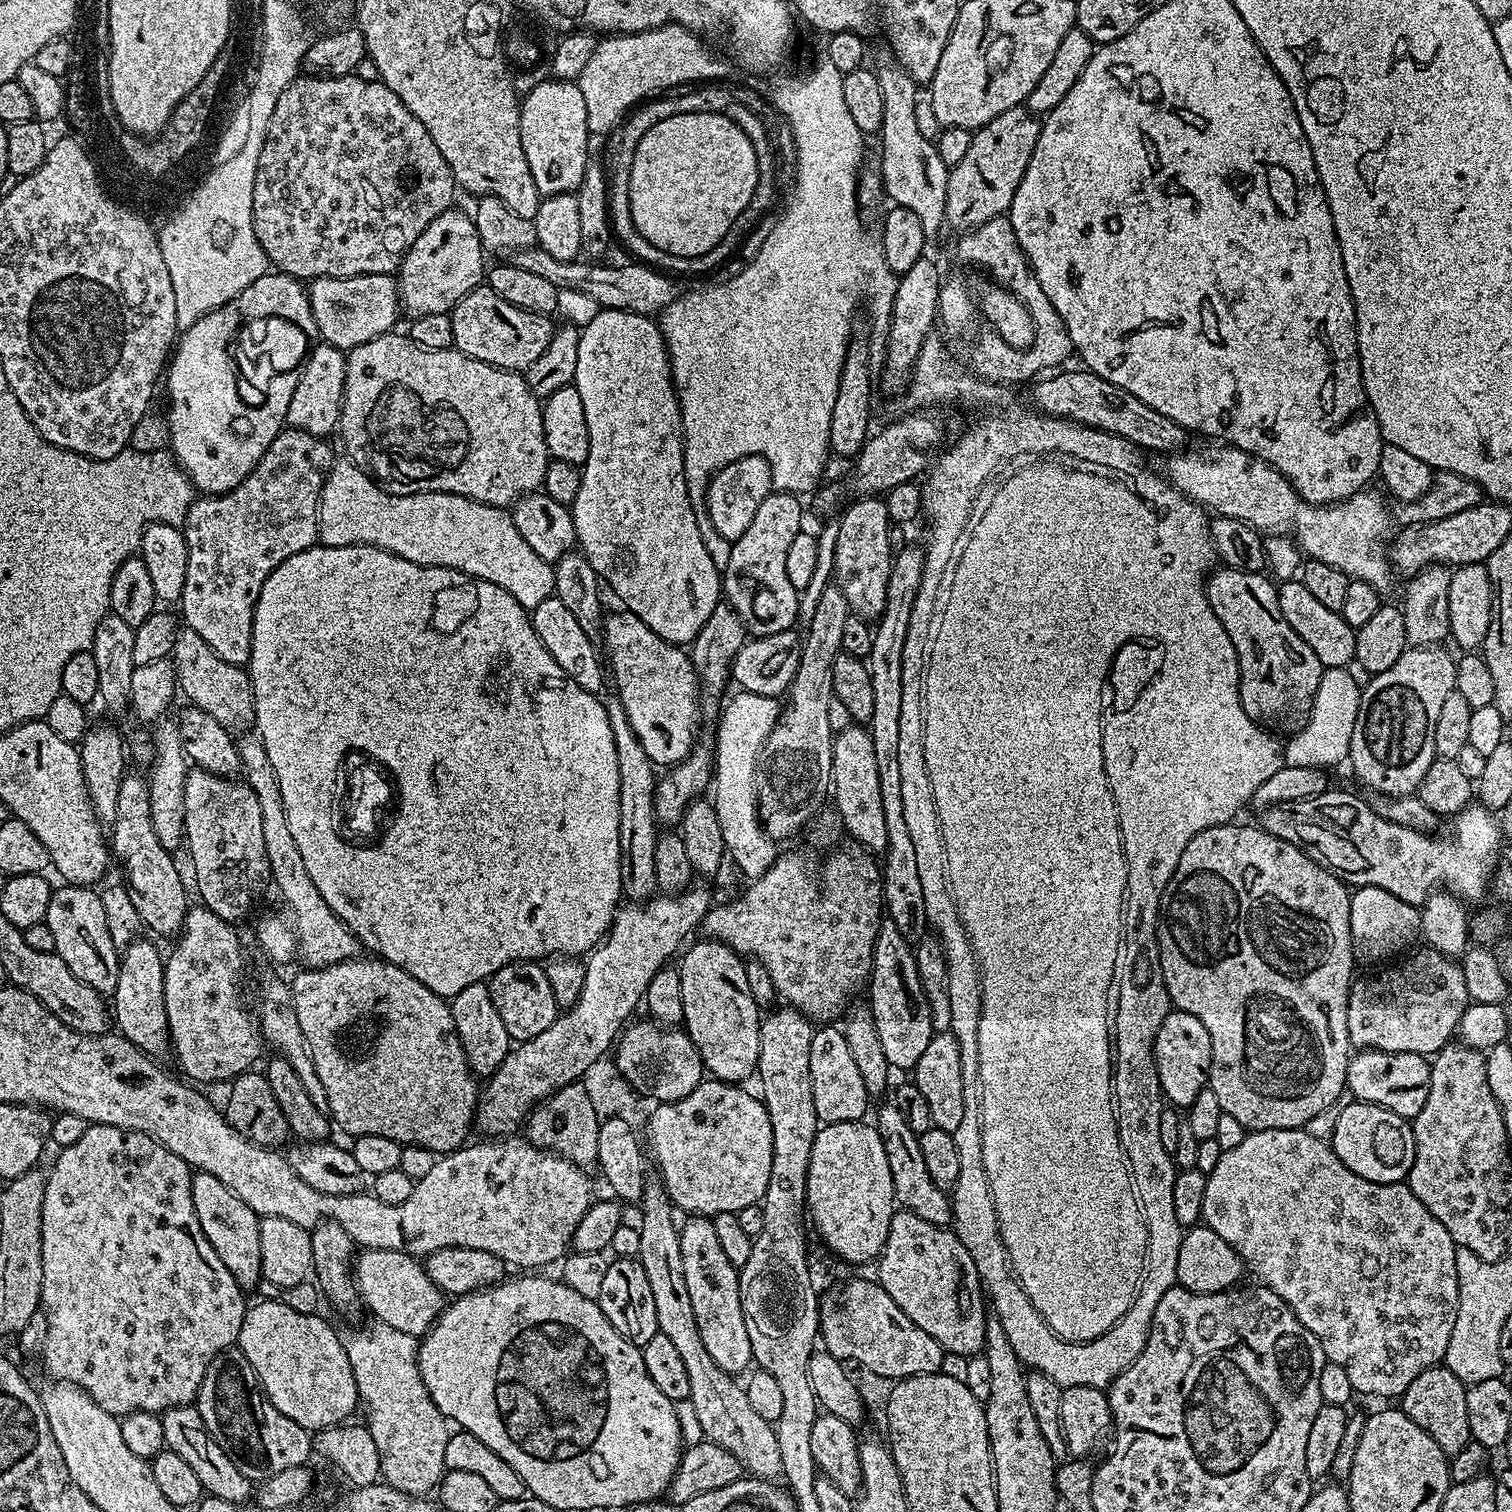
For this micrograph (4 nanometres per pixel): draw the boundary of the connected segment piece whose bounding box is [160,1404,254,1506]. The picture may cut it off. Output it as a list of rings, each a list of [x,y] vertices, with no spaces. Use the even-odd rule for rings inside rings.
[[[183,1404],[178,1408],[166,1410],[160,1416],[164,1446],[167,1451],[178,1454],[185,1460],[194,1474],[198,1474],[198,1482],[202,1482],[205,1493],[214,1498],[226,1498],[226,1502],[247,1505],[254,1496],[254,1484],[249,1480],[230,1458],[226,1458],[226,1450],[214,1442],[214,1438],[206,1430],[206,1422],[202,1422],[202,1414],[192,1404]]]

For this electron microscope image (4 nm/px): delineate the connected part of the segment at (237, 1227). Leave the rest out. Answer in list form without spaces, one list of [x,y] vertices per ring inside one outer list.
[[[196,1172],[192,1178],[192,1197],[194,1198],[194,1214],[198,1214],[198,1226],[202,1226],[202,1234],[214,1246],[214,1254],[222,1258],[222,1266],[234,1274],[234,1282],[238,1282],[241,1290],[249,1290],[256,1283],[261,1283],[260,1267],[262,1266],[262,1250],[258,1247],[258,1226],[260,1217],[230,1186],[222,1186],[214,1174]]]

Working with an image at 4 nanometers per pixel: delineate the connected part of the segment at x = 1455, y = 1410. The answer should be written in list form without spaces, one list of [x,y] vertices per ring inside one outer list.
[[[1443,1366],[1427,1368],[1410,1382],[1404,1395],[1399,1397],[1398,1407],[1410,1418],[1410,1422],[1418,1422],[1434,1442],[1438,1442],[1438,1450],[1442,1450],[1447,1457],[1458,1454],[1462,1446],[1466,1446],[1472,1439],[1470,1422],[1466,1418],[1467,1387],[1454,1374]]]

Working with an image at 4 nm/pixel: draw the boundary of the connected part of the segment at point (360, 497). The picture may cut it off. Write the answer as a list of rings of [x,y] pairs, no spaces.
[[[347,458],[337,459],[324,479],[320,495],[318,540],[326,548],[365,544],[427,568],[458,570],[473,580],[485,580],[498,585],[529,610],[536,608],[538,602],[546,602],[546,598],[554,593],[553,565],[547,564],[545,560],[538,558],[538,554],[534,554],[534,550],[530,550],[529,544],[522,538],[522,534],[518,534],[518,526],[514,526],[511,515],[505,509],[474,502],[458,494],[419,492],[398,496],[381,488]]]

